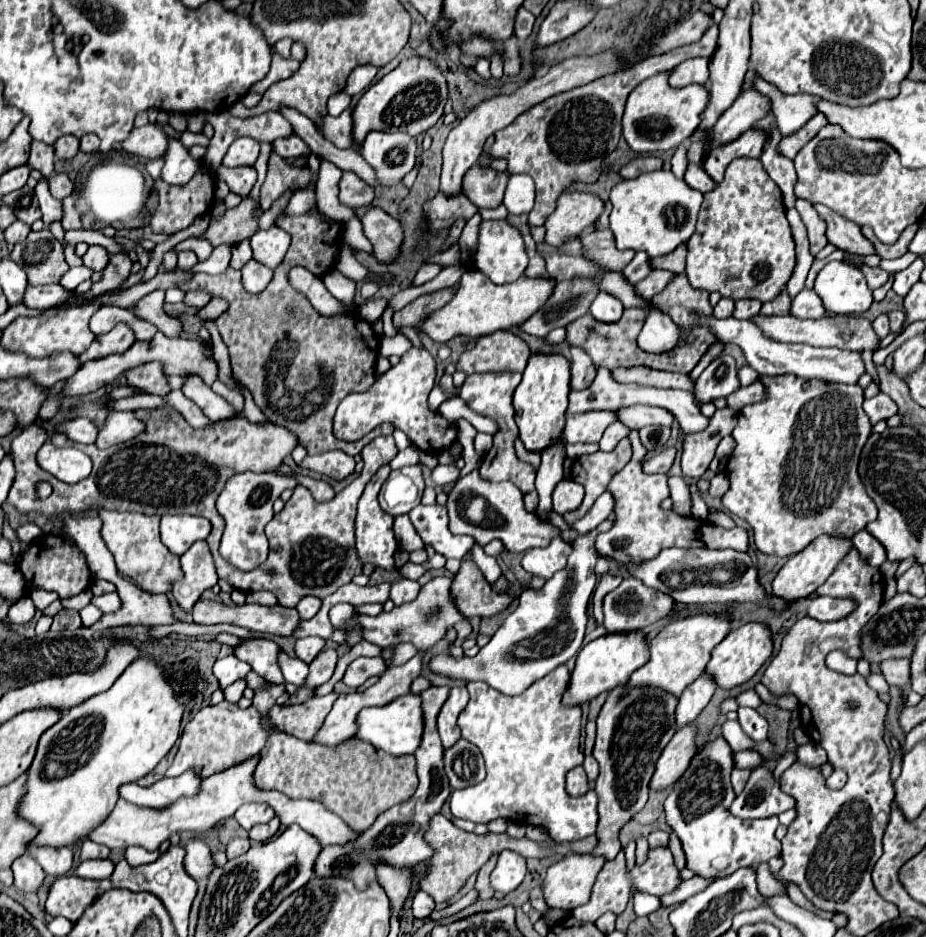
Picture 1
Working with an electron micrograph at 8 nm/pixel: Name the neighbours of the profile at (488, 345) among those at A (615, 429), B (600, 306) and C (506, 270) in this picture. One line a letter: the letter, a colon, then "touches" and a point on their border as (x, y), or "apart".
A: apart
B: apart
C: apart

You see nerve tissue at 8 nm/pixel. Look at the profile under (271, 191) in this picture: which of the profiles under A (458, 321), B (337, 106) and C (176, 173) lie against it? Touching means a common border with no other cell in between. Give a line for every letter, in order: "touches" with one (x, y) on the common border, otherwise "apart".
A: apart
B: apart
C: apart

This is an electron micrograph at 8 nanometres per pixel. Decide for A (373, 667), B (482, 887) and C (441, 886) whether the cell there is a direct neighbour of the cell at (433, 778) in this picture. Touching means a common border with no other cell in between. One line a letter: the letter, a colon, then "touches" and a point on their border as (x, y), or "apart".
A: apart
B: apart
C: touches (427, 831)

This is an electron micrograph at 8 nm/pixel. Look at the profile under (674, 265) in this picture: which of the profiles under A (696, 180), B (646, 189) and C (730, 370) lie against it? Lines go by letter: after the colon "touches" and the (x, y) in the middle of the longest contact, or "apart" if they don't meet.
A: apart
B: touches (667, 253)
C: apart

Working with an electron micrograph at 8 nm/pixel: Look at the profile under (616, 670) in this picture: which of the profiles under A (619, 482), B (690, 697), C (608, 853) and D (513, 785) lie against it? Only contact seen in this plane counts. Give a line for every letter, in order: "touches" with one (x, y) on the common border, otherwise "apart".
A: apart
B: apart
C: touches (616, 686)
D: touches (564, 694)

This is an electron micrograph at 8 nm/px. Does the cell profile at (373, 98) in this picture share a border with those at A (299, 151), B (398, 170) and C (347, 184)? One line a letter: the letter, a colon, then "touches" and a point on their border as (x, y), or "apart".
A: apart
B: touches (387, 131)
C: apart

